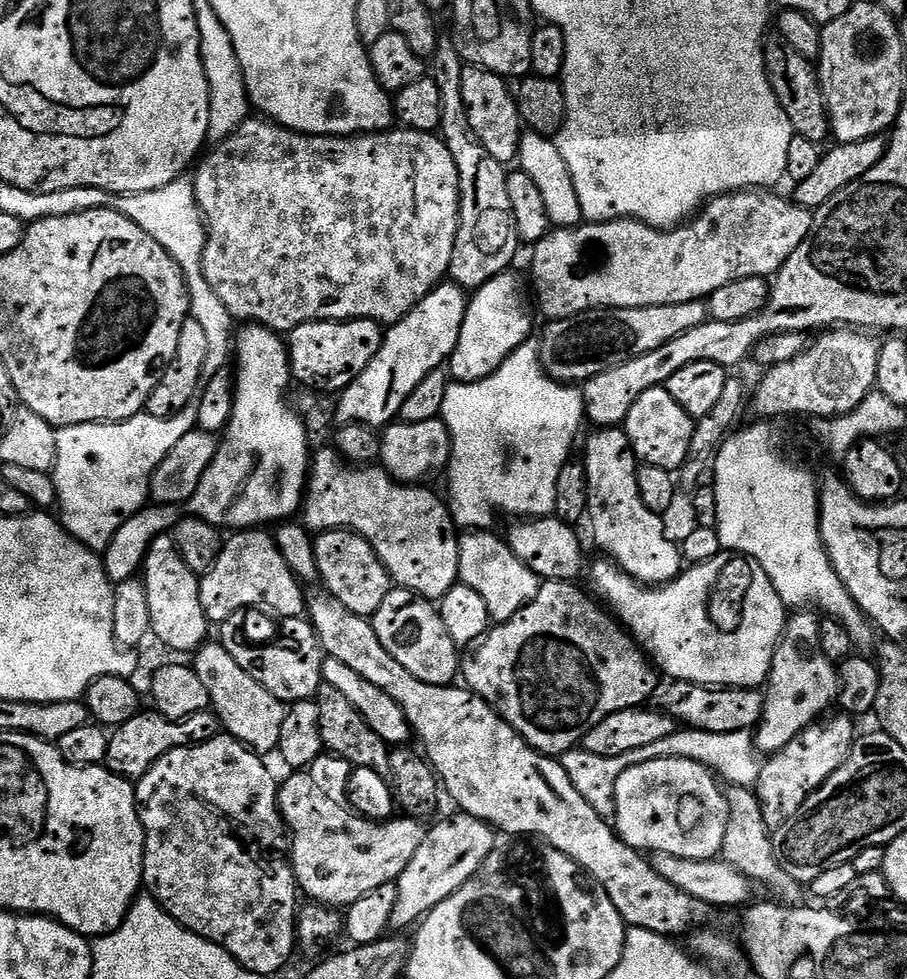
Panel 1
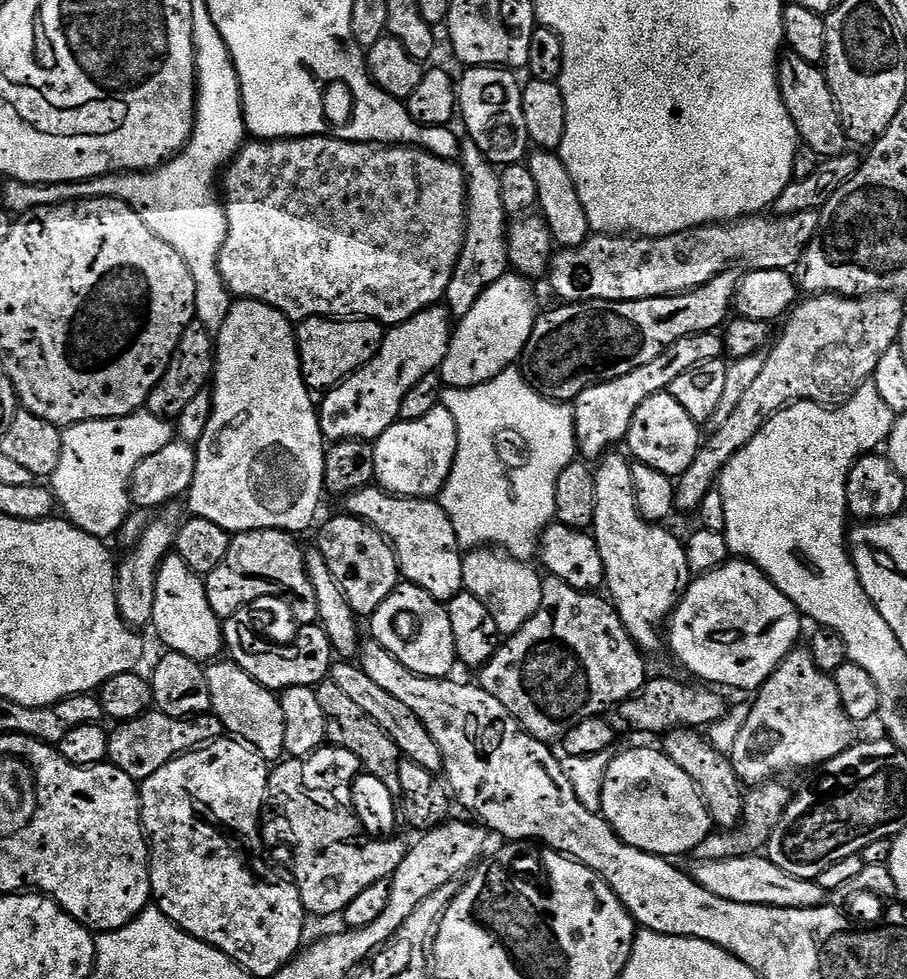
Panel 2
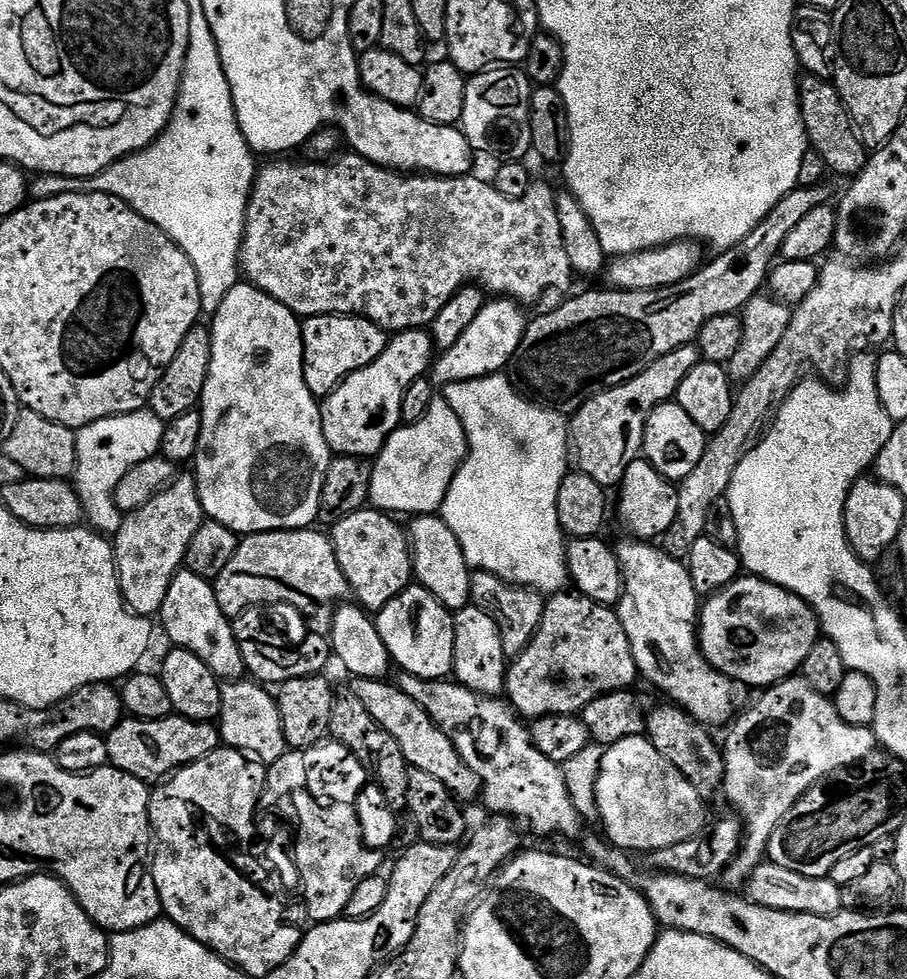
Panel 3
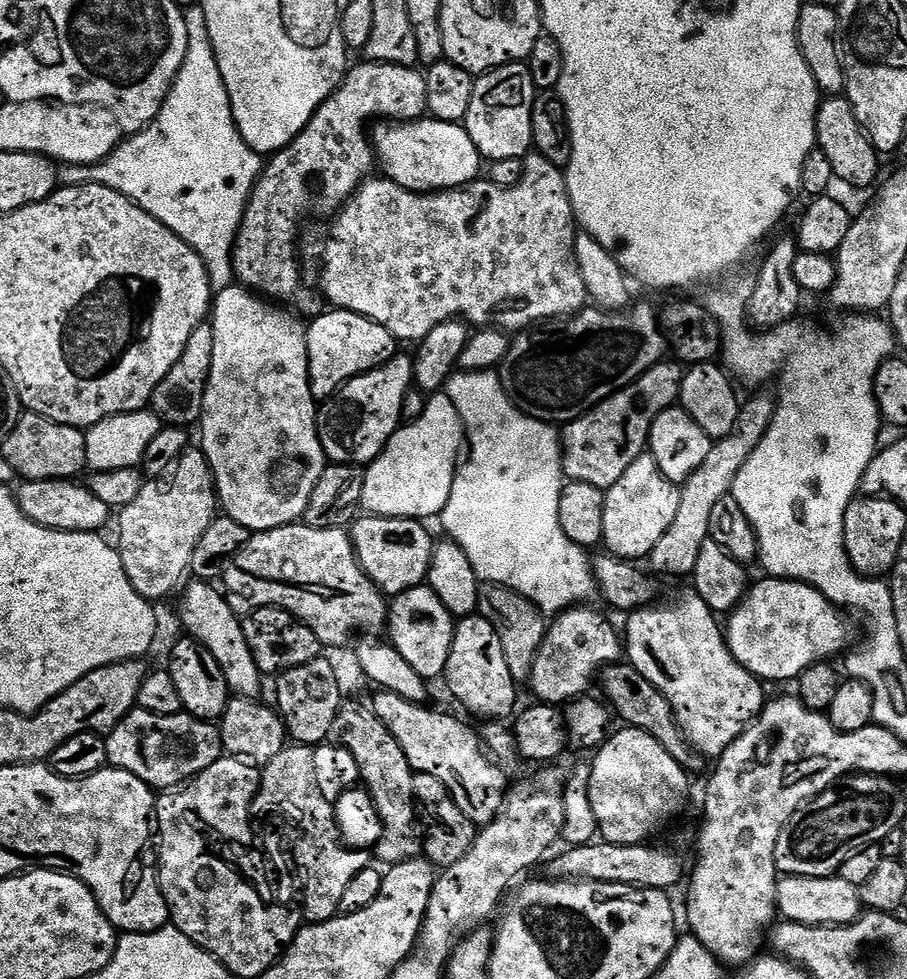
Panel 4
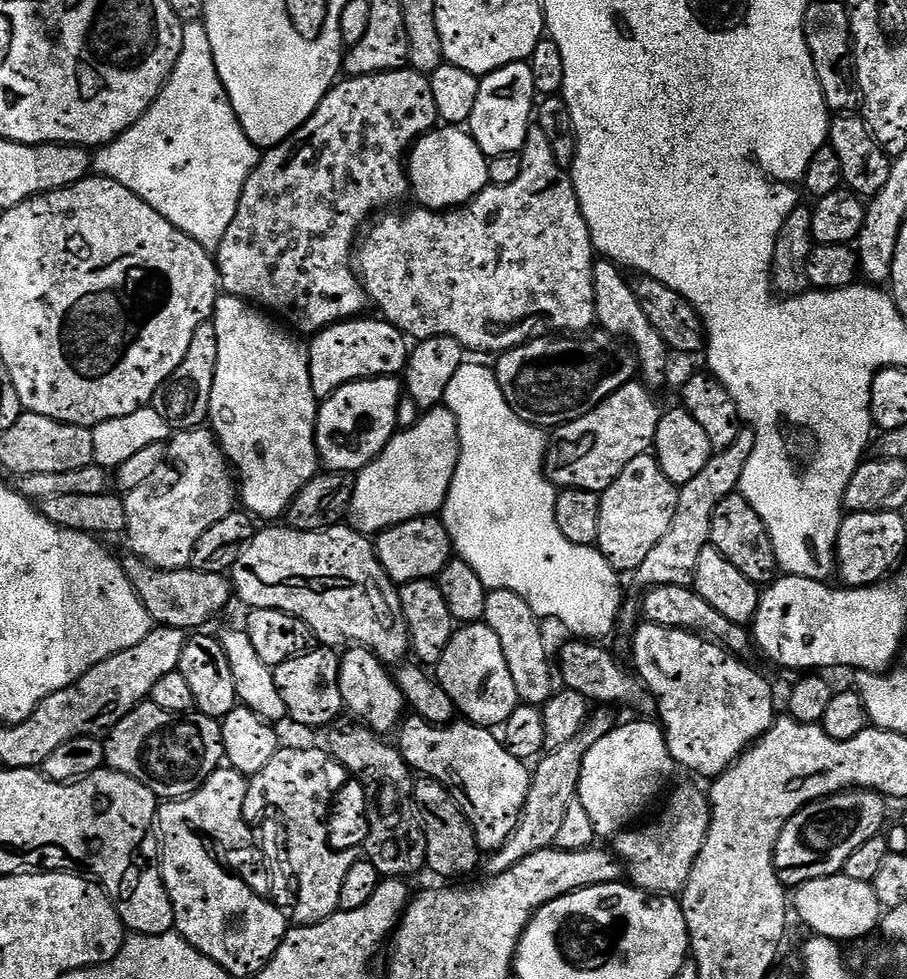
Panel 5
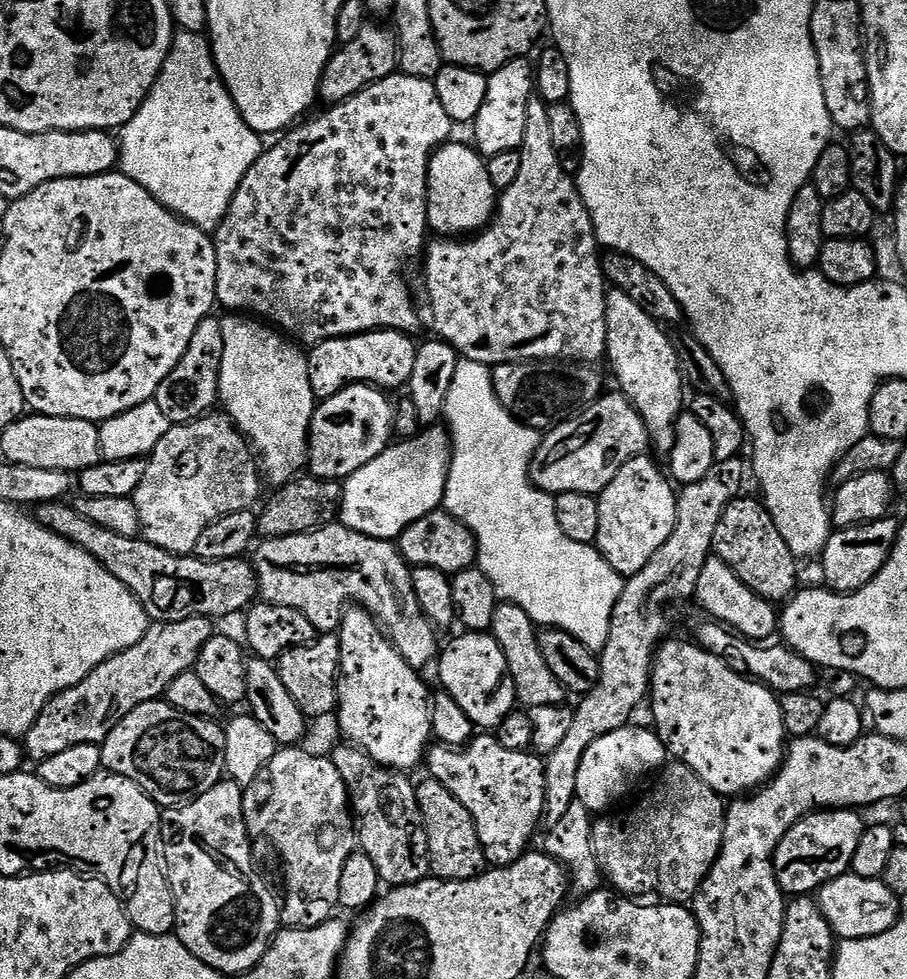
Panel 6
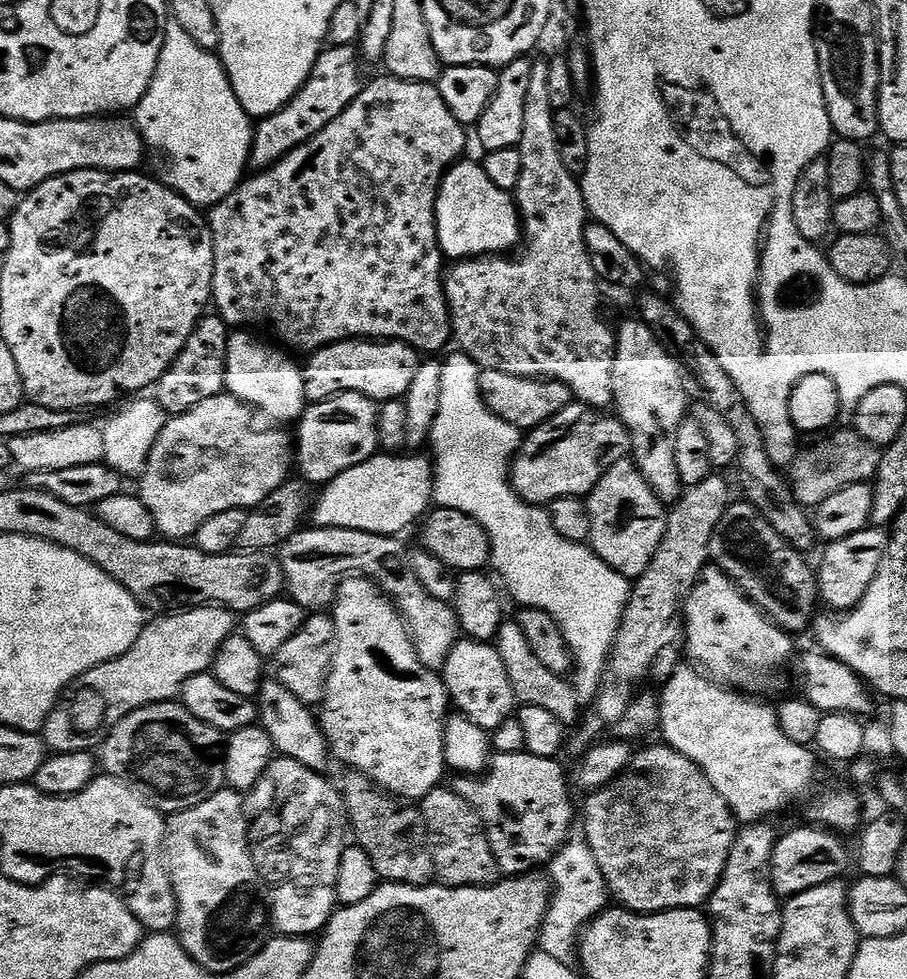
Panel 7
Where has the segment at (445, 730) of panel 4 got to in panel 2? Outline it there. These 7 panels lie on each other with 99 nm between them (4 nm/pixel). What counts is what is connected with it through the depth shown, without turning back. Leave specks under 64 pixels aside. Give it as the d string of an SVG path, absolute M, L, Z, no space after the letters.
M336 663L331 665L333 668L330 672L334 686L339 686L361 710L366 710L366 714L370 714L370 718L374 718L374 722L378 722L378 726L382 726L382 730L386 730L386 734L390 734L390 738L394 738L403 759L413 760L418 762L418 766L439 773L442 768L442 761L438 742L434 742L434 738L430 738L430 730L426 730L426 726L422 726L422 722L416 717L414 710L408 709L405 703L394 698L394 694L386 694L386 690L382 690L382 686L377 686L364 673L364 669L360 667L359 663Z

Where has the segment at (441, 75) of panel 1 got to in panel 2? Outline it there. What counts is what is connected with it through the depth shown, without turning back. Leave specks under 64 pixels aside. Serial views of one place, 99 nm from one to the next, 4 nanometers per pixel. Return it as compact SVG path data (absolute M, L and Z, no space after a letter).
M465 139L460 146L458 157L460 169L466 177L464 199L466 219L464 221L464 244L460 257L454 266L450 286L446 286L443 303L453 317L461 318L473 309L483 292L509 271L508 233L510 217L502 206L502 190L497 169L478 150L473 140Z

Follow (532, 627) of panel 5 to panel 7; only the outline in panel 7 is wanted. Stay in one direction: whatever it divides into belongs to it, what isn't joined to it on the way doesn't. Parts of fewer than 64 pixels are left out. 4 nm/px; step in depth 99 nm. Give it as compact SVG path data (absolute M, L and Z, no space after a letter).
M514 622L504 623L496 635L494 647L502 658L502 666L506 666L506 675L510 677L517 701L521 705L542 706L542 710L550 710L550 714L554 714L554 718L558 718L558 722L562 722L565 726L581 723L580 693L565 677L554 674L554 670L546 670L546 665L537 658L534 650L530 650L530 642L526 642L526 634L522 634L522 626Z

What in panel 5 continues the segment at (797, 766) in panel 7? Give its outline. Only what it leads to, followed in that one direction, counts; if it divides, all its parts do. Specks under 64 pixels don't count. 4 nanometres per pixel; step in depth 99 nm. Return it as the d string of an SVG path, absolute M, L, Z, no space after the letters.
M647 622L641 623L634 635L632 660L636 663L635 675L656 697L664 739L679 767L681 764L707 778L720 776L777 719L771 686L728 649L692 632Z

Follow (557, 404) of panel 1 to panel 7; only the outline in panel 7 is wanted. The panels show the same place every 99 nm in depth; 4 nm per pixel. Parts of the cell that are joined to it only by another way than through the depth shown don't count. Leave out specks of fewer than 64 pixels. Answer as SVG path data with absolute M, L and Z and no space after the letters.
M456 350L453 353L449 360L445 359L442 363L442 403L438 406L438 418L434 418L430 437L431 455L434 457L432 495L435 503L441 508L462 510L462 514L470 514L474 522L483 526L492 543L491 567L496 567L495 575L502 584L504 579L506 592L508 587L517 605L541 608L556 619L574 657L574 687L581 697L595 697L605 683L608 657L612 655L616 635L624 621L633 585L627 576L618 574L600 559L591 547L566 542L566 538L554 530L554 522L550 522L543 507L526 503L512 489L512 462L520 451L522 433L518 428L510 428L505 420L498 418L486 406L480 393L480 365L475 364L465 352Z

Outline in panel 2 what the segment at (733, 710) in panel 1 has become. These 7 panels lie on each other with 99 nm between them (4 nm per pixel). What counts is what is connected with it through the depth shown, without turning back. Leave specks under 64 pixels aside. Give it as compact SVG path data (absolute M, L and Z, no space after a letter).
M660 676L657 680L656 677L649 679L641 692L619 705L618 712L634 731L653 732L656 738L663 737L665 732L672 732L675 728L707 730L723 719L726 703L724 704L723 698L719 696L721 693L715 687L691 683L683 684L668 676Z

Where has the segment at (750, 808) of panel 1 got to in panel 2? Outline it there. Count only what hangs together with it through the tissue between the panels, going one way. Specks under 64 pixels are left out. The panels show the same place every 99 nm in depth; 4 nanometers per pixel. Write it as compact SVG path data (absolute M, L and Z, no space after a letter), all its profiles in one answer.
M675 728L672 732L665 732L662 737L662 751L670 758L670 762L674 762L674 766L678 766L678 770L684 771L690 782L694 782L694 786L700 791L700 797L704 799L706 810L712 816L713 825L720 830L735 828L740 822L740 815L744 813L746 788L734 770L729 753L718 751L705 733L695 728Z

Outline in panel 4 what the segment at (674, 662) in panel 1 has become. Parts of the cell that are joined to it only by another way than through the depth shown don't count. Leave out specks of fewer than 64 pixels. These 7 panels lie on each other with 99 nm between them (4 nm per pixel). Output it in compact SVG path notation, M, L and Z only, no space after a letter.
M763 578L749 587L743 601L732 609L726 620L726 641L729 650L732 652L732 657L741 664L746 670L750 670L761 681L769 682L768 680L792 680L795 681L802 674L802 670L806 670L811 664L831 661L832 656L839 657L841 653L849 647L848 644L848 624L844 621L845 613L836 605L829 602L816 588L811 588L808 584L802 584L799 580L781 580L779 578Z

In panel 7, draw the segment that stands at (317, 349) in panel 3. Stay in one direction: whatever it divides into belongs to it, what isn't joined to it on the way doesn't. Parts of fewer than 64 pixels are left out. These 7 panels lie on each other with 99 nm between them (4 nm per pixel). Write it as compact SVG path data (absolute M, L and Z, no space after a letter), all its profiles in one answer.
M340 340L311 353L307 360L308 365L305 363L302 371L309 402L320 404L344 392L357 392L371 400L383 402L399 400L408 395L410 382L414 382L418 374L422 356L415 348L399 342Z

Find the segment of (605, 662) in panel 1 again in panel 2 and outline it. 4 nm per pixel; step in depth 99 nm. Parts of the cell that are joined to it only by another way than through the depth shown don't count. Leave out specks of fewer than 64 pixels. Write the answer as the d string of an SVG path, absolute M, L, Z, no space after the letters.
M548 576L544 580L542 606L538 606L538 614L534 614L518 634L507 637L497 647L490 662L479 669L479 687L484 688L486 694L494 694L494 698L498 698L498 702L502 702L502 706L506 706L506 710L510 710L514 719L536 740L559 741L578 722L599 716L605 711L603 708L611 704L619 706L641 692L650 679L644 665L645 653L630 638L616 607L601 596L579 592L556 576Z

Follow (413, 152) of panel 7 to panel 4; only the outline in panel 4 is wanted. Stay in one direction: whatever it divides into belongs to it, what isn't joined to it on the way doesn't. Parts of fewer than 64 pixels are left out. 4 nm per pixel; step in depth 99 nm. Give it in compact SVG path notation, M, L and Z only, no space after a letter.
M373 60L359 63L353 63L344 73L343 82L336 87L330 98L326 98L326 102L322 102L308 127L302 129L283 150L275 153L269 159L272 160L269 164L267 161L263 165L260 179L252 187L252 196L244 207L236 245L232 248L232 271L235 279L243 287L269 301L291 306L301 317L315 318L326 308L321 293L315 287L312 289L304 285L300 260L296 257L296 239L300 236L300 223L303 222L304 216L310 215L313 208L318 215L331 217L339 212L348 203L348 199L360 189L360 185L373 175L377 167L376 153L368 133L373 122L418 120L428 111L426 78L423 71L397 64L379 64Z

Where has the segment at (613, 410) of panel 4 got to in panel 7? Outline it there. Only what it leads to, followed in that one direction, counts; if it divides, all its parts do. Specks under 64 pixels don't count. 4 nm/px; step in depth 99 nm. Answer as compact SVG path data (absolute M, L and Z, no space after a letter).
M574 402L562 410L550 422L532 429L523 437L520 451L512 462L512 489L523 498L526 503L537 506L553 504L558 498L567 496L587 497L589 492L598 486L598 482L618 462L629 459L632 450L632 435L628 427L621 422L619 415L609 414L607 411L591 408L588 404Z

